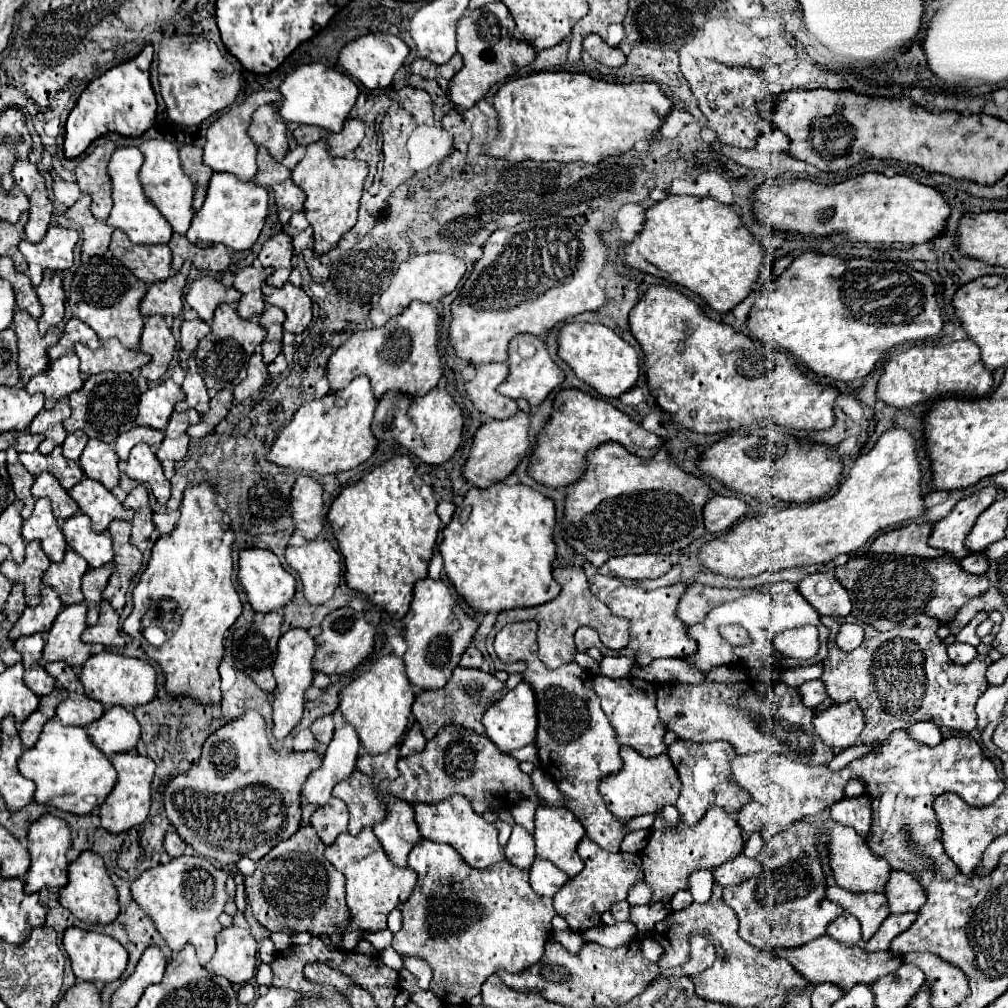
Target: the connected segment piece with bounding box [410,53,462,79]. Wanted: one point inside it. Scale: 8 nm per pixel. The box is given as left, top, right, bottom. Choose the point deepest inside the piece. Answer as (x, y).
(428, 70)

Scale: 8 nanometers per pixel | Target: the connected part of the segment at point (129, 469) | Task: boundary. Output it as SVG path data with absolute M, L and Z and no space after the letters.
M138 443L130 451L124 473L130 479L146 483L152 489L152 493L160 505L164 505L170 499L170 481L164 477L164 469L162 469L160 461L156 459L156 455L152 453L152 449L146 443Z

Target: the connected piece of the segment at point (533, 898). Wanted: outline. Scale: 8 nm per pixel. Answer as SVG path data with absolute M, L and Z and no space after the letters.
M420 839L408 855L408 865L418 873L414 893L402 909L402 929L394 935L392 947L398 953L422 957L434 971L430 991L448 1005L466 1005L474 995L480 993L482 983L496 971L506 969L520 973L530 965L538 963L548 937L552 935L552 917L556 915L552 897L536 895L528 883L528 869L518 869L508 861L500 861L490 869L478 871L466 865L462 857L450 845L440 845L428 839Z

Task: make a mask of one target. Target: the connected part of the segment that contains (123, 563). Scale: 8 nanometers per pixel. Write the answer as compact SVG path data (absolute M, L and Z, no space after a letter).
M112 521L108 527L116 555L114 555L114 573L108 581L108 587L104 589L104 599L108 599L114 609L124 607L126 591L134 575L140 571L142 563L140 549L130 543L130 529L132 525L128 521Z

